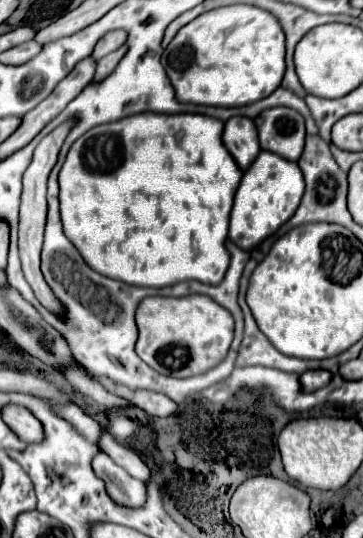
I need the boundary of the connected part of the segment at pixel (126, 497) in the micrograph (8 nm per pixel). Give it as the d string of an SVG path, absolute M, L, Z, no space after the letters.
M98 451L94 455L92 469L102 481L106 481L106 489L108 489L110 497L114 497L120 505L138 507L138 505L142 505L142 501L146 501L144 483L130 477L130 473L126 469L122 469L120 465L116 465L106 453Z

